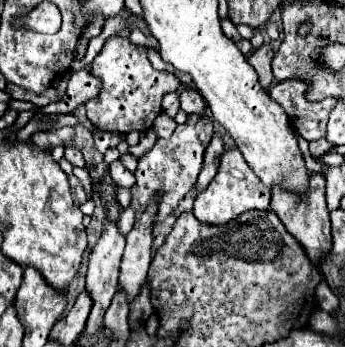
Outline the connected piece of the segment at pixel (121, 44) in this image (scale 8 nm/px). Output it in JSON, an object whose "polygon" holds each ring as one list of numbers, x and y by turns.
{"polygon":[[111,36,91,64,91,74,103,82,103,88,97,98,87,102,87,118,99,128,119,134,129,134,131,130,143,132,153,126,153,120,161,114,161,98,167,92,179,88,179,80,169,72,157,72,149,58,145,46,135,46,129,38]]}

